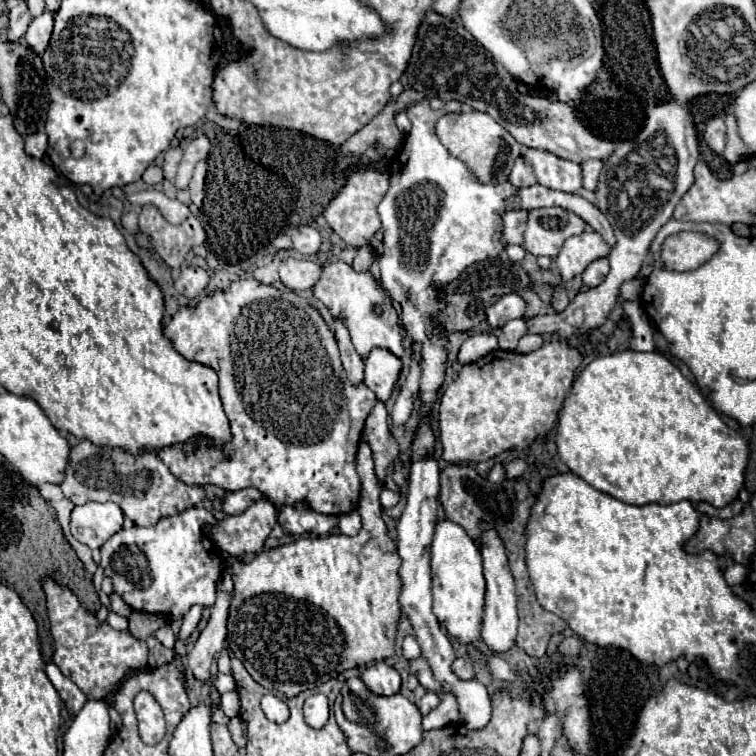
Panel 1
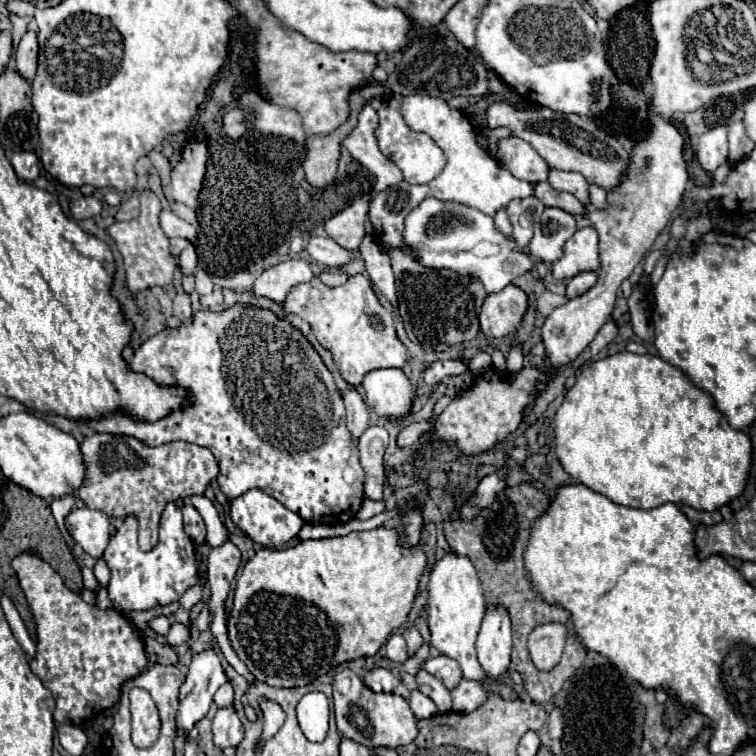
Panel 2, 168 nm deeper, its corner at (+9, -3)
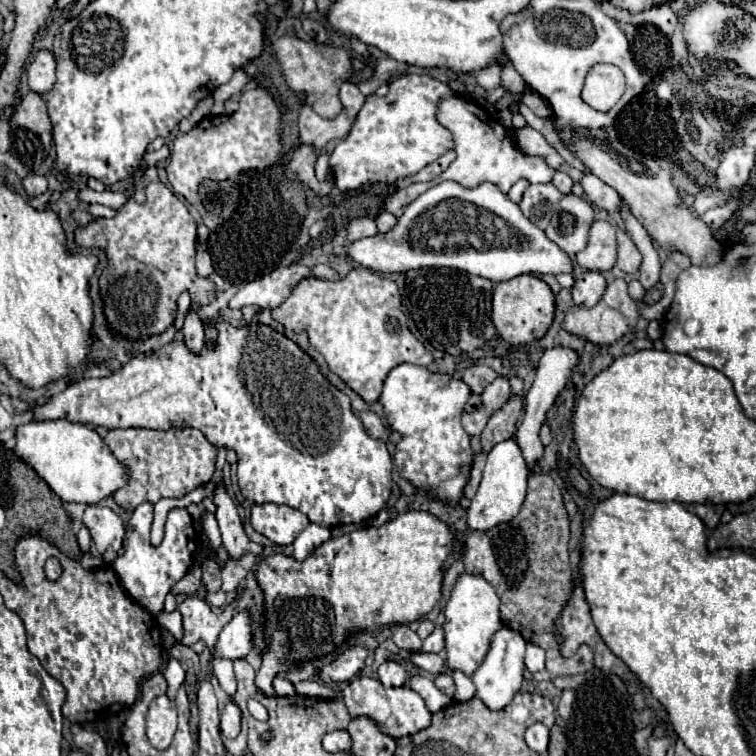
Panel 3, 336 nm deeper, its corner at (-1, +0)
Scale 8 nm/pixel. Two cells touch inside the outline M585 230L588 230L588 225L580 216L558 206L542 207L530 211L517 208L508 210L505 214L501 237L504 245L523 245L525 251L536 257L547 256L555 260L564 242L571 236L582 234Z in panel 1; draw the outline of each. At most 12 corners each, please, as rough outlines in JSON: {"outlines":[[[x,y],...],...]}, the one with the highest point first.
{"outlines":[[[567,209],[529,211],[523,247],[553,260],[571,236],[588,230]],[[508,210],[501,232],[504,245],[523,245],[529,210]]]}

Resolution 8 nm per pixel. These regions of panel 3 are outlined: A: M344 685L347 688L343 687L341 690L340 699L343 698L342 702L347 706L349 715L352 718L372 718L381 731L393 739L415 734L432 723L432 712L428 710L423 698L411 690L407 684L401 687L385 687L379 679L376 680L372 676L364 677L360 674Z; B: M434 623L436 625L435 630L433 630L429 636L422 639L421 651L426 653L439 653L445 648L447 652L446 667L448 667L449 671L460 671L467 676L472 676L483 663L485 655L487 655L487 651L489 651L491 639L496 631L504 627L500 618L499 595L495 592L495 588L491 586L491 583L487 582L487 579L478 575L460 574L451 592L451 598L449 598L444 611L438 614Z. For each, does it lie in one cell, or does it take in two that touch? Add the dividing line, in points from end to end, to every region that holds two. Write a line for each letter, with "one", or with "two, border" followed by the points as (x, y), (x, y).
A: one
B: two, border (444, 611), (442, 623), (444, 647)

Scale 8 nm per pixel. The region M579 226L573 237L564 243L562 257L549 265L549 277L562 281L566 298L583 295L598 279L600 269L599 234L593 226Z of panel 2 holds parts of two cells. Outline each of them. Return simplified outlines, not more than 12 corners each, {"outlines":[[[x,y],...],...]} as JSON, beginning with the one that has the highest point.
{"outlines":[[[579,226],[564,243],[549,277],[564,284],[578,273],[598,272],[599,234]],[[584,271],[564,283],[566,298],[583,295],[597,283],[598,272]]]}

